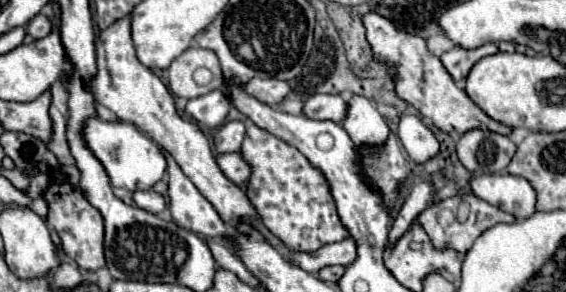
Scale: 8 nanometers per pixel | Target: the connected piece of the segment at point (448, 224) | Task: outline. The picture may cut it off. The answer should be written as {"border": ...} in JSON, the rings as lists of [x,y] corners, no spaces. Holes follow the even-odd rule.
{"border":[[[466,194],[466,196],[452,196],[452,198],[446,198],[446,200],[440,200],[436,204],[432,204],[430,208],[426,208],[420,216],[418,216],[418,222],[424,226],[424,230],[428,232],[428,236],[432,238],[432,244],[436,248],[454,248],[458,250],[460,254],[466,254],[466,250],[470,250],[470,246],[474,244],[474,240],[486,232],[488,228],[500,224],[500,222],[516,222],[516,218],[512,214],[506,214],[504,210],[496,208],[496,206],[490,206],[488,202],[480,200],[478,196],[472,196],[472,194]],[[466,204],[466,210],[468,210],[468,216],[466,220],[460,220],[458,218],[458,212],[462,206]]]}

